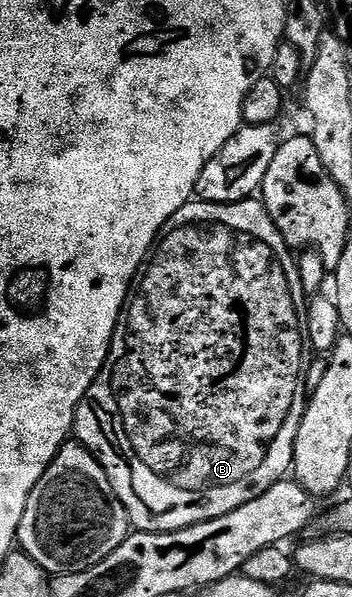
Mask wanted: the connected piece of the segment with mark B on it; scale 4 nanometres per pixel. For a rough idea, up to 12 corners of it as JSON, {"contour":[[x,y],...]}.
{"contour":[[259,198],[189,201],[74,435],[137,532],[292,471],[314,362]]}

